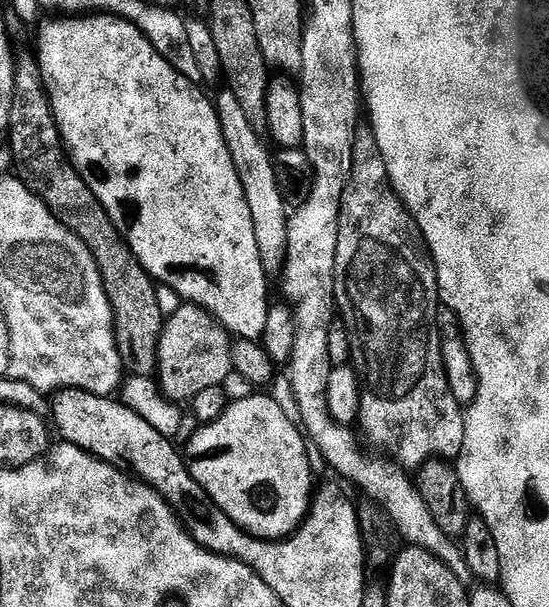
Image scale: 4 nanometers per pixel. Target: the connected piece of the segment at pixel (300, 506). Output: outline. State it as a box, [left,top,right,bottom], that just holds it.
[185,395,313,541]

